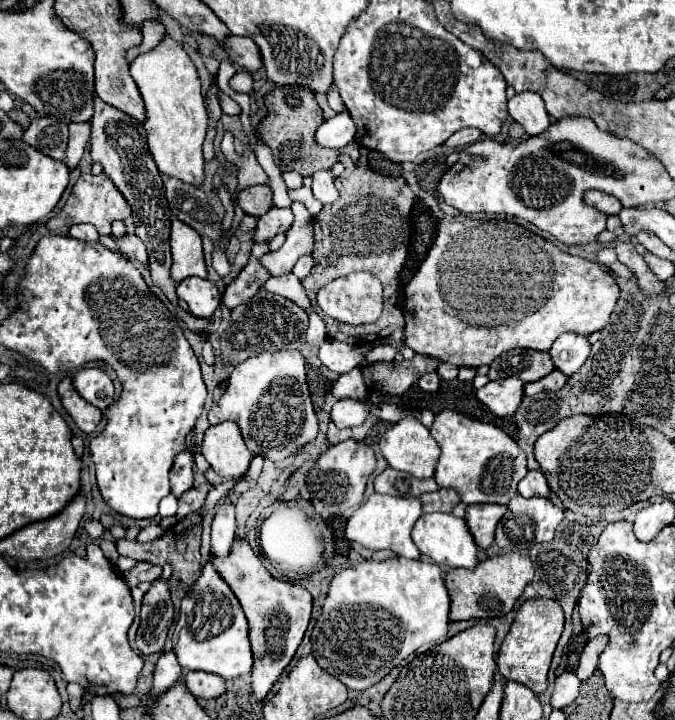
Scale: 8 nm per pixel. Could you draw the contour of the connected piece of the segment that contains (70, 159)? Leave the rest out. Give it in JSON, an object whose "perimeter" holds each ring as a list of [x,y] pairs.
{"perimeter":[[[69,123],[69,147],[65,153],[65,163],[75,169],[77,161],[83,157],[85,145],[91,135],[91,123]]]}

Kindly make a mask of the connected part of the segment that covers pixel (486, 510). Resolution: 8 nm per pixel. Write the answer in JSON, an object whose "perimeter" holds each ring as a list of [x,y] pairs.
{"perimeter":[[[469,505],[465,521],[473,533],[473,539],[481,549],[489,549],[495,541],[495,527],[505,515],[507,505]]]}

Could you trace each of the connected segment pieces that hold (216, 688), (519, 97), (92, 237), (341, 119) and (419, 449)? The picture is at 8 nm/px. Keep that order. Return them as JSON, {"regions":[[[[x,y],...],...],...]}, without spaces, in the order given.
{"regions":[[[[205,671],[185,673],[183,683],[195,697],[201,697],[201,699],[217,699],[219,695],[225,693],[225,681],[213,673],[205,673]]],[[[525,91],[525,93],[517,93],[511,101],[509,101],[509,115],[527,131],[527,135],[535,137],[541,135],[547,127],[549,127],[549,115],[543,107],[543,99],[533,93],[533,91]]],[[[73,225],[69,229],[69,235],[79,241],[87,241],[87,243],[99,241],[99,233],[97,233],[97,229],[93,229],[93,225]]],[[[347,111],[337,113],[333,119],[323,121],[323,125],[319,125],[315,139],[321,147],[329,147],[329,149],[341,149],[347,143],[353,141],[355,137],[355,123],[349,117]]],[[[413,415],[395,423],[379,439],[379,451],[393,469],[411,473],[419,479],[435,475],[439,445],[429,435],[429,429],[423,427]]]]}

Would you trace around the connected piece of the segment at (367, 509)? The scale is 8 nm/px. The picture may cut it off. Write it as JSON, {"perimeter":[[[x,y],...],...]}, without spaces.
{"perimeter":[[[373,493],[347,521],[347,539],[361,543],[367,549],[391,549],[393,553],[419,559],[419,551],[411,541],[411,529],[415,521],[421,517],[421,501],[415,497],[393,497]]]}

